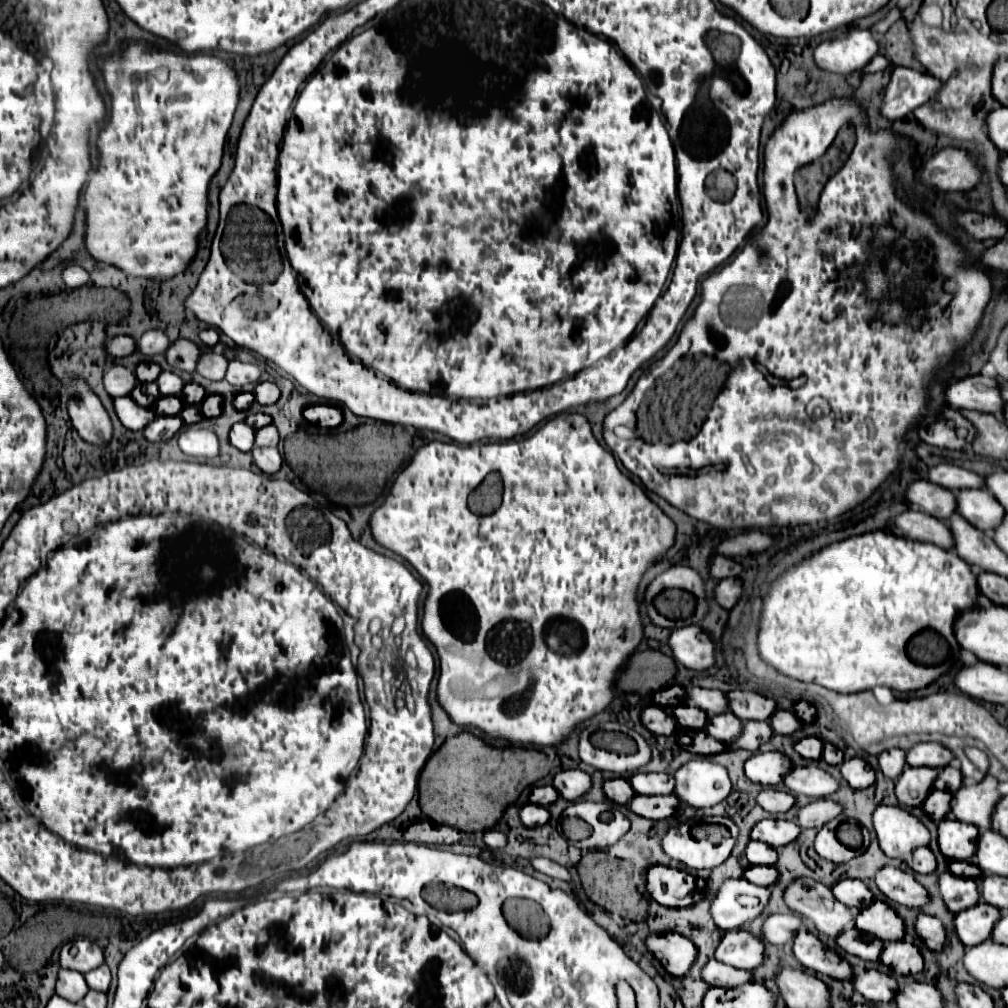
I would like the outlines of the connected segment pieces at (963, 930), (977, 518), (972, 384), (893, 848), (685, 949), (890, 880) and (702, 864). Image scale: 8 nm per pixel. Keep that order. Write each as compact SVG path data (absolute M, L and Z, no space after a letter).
M981 902L981 904L977 904L969 910L963 910L955 916L957 936L965 946L981 944L981 942L989 940L999 918L1001 918L999 908L993 908L985 902Z
M963 490L957 494L959 514L979 530L993 534L1005 518L1005 508L987 490Z
M969 376L947 388L947 402L957 408L969 408L977 412L989 412L995 416L1003 416L1005 400L1001 396L1001 388L995 378L987 376Z
M877 806L873 824L879 846L889 858L907 860L915 848L927 846L931 840L925 824L899 806Z
M651 934L647 938L649 950L673 976L685 976L697 960L697 946L681 934Z
M881 868L875 882L891 902L903 904L907 908L923 908L929 902L929 892L913 878L913 874L907 874L899 868Z
M685 822L675 828L669 828L669 832L661 838L661 846L667 856L673 860L683 862L689 868L715 868L723 864L733 846L735 846L735 834L731 834L729 828L717 828L717 834L723 834L721 842L715 842L713 838L695 840L691 836L691 828L697 826L695 822Z

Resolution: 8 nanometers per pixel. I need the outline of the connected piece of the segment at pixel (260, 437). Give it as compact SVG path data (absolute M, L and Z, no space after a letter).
M273 424L257 430L257 438L255 438L255 446L277 446L279 444L279 432Z

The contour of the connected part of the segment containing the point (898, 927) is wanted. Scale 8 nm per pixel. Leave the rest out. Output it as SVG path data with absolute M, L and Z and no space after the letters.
M875 900L871 906L867 906L855 916L855 926L861 932L877 936L883 942L903 940L905 936L903 918L887 902L879 902L879 900Z

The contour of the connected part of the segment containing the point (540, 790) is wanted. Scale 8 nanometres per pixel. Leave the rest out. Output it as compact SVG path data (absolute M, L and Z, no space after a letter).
M535 786L535 788L531 790L529 802L541 804L541 806L551 806L557 798L559 798L559 792L557 792L553 786Z

